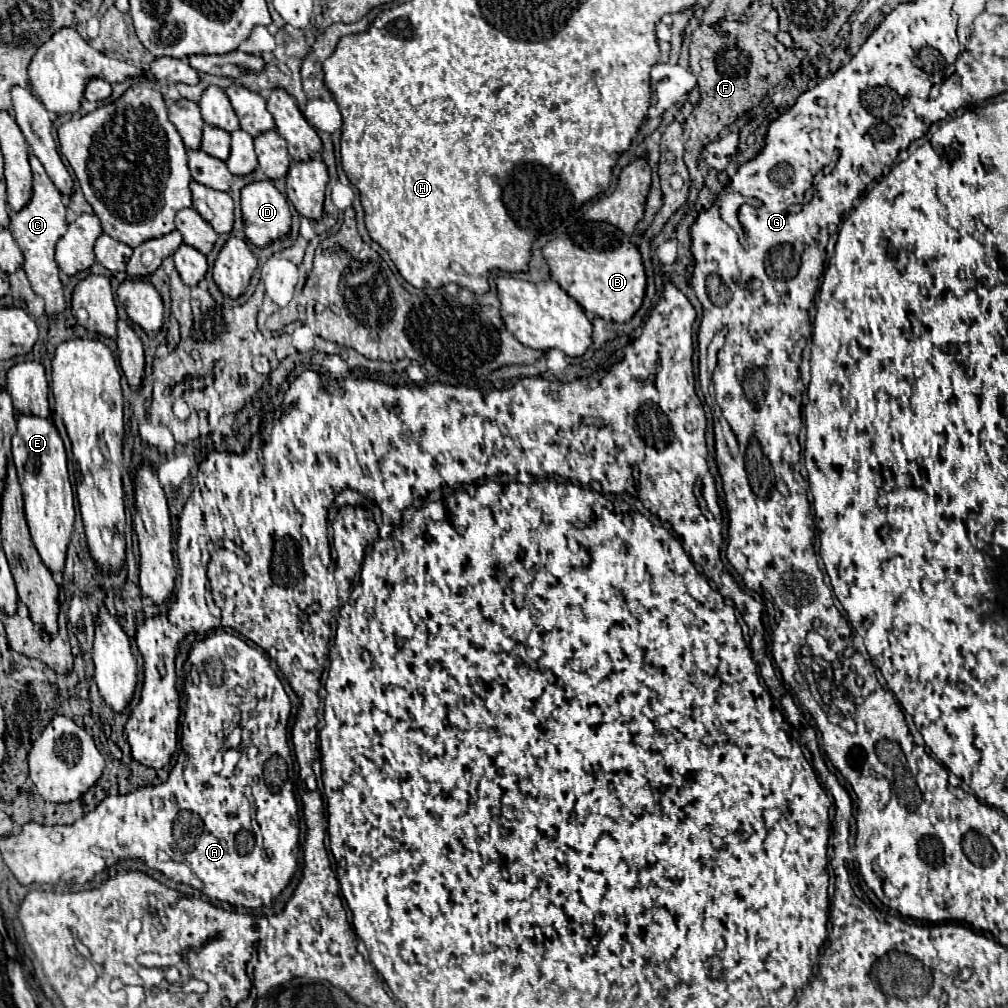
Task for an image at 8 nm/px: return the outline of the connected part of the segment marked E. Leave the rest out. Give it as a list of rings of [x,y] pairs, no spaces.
[[[20,413],[18,431],[12,437],[12,457],[18,469],[18,479],[24,493],[24,511],[26,511],[26,521],[30,527],[32,541],[44,565],[52,573],[60,571],[64,567],[76,513],[69,480],[68,461],[66,461],[66,449],[52,417]]]

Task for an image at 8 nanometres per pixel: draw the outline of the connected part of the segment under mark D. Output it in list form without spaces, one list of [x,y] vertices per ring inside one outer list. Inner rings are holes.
[[[268,179],[242,189],[242,215],[244,233],[256,247],[266,247],[290,231],[288,201]]]

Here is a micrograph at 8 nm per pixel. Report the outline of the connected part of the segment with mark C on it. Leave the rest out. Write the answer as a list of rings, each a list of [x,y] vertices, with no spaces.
[[[30,153],[30,165],[34,173],[34,185],[32,185],[32,199],[30,203],[10,217],[10,227],[14,233],[16,243],[20,245],[24,253],[24,271],[32,283],[32,289],[36,295],[44,297],[46,301],[46,315],[54,315],[64,309],[64,295],[62,295],[62,283],[60,283],[60,269],[54,259],[54,247],[56,241],[66,233],[66,207],[62,203],[62,193],[56,189],[52,179],[48,177],[46,169],[38,161],[36,155]]]

